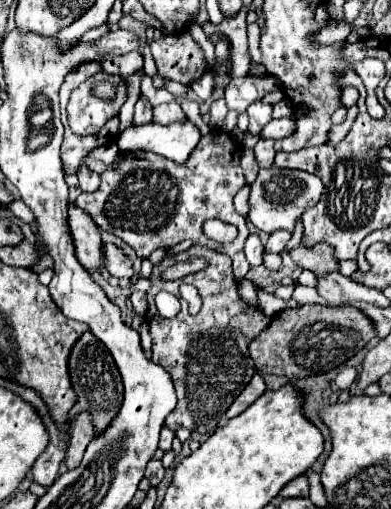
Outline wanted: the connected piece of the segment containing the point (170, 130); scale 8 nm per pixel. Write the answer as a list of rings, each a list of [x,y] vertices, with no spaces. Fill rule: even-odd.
[[[191,120],[171,122],[171,124],[147,124],[129,126],[117,140],[121,152],[147,150],[163,158],[171,158],[177,164],[185,164],[195,150],[201,134]]]

